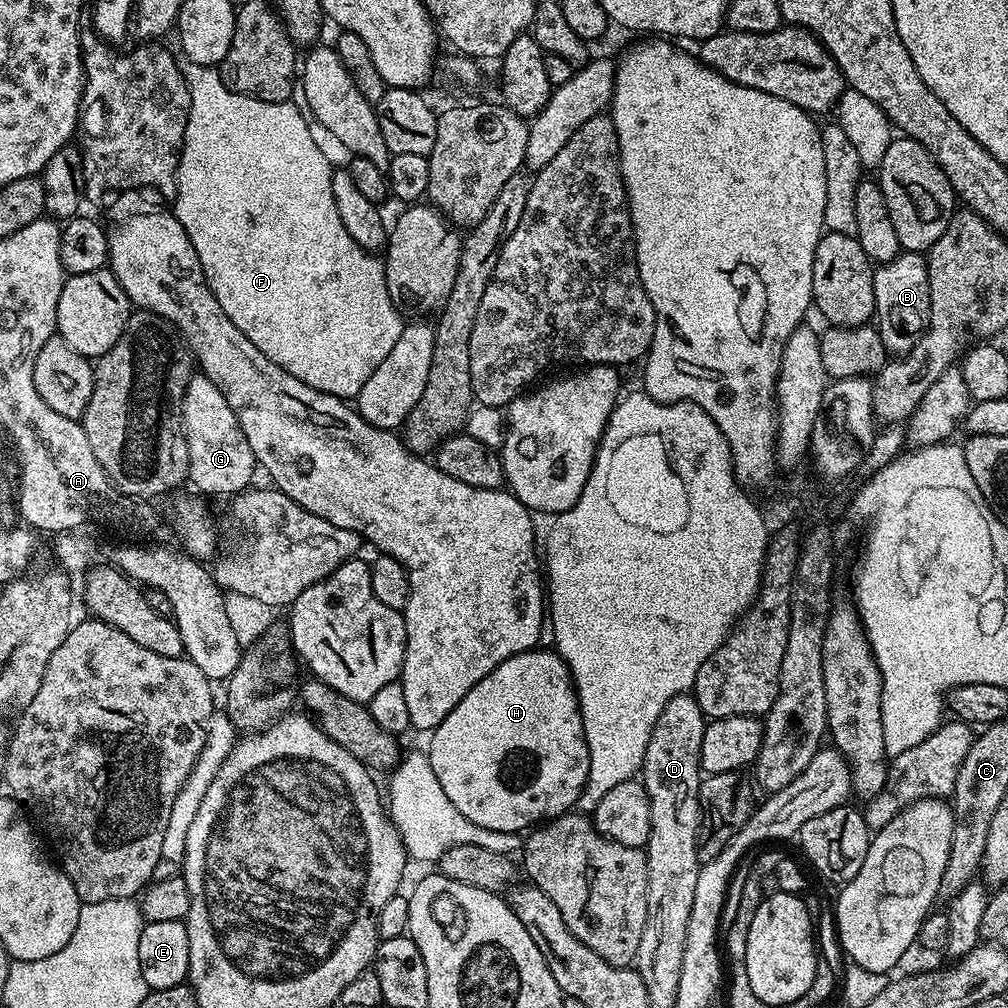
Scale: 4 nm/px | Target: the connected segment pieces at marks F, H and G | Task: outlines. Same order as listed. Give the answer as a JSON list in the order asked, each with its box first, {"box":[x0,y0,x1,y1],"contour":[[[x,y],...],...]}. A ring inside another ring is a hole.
[{"box":[174,59,405,398],"contour":[[[181,59],[180,69],[182,70],[182,78],[186,78],[186,86],[190,90],[190,118],[186,122],[184,145],[180,151],[180,161],[176,171],[176,195],[174,197],[176,208],[174,207],[174,214],[178,218],[178,222],[182,222],[182,230],[186,230],[186,234],[198,254],[198,262],[202,266],[202,274],[206,278],[208,289],[212,291],[214,298],[218,298],[218,306],[222,306],[226,318],[230,318],[230,322],[234,322],[234,326],[238,326],[238,330],[242,330],[242,334],[246,334],[246,338],[250,338],[250,342],[254,342],[254,346],[258,346],[258,350],[262,350],[262,354],[266,354],[266,358],[270,358],[270,362],[282,366],[282,370],[286,370],[286,374],[294,374],[294,378],[298,378],[298,382],[306,382],[306,386],[314,386],[314,390],[322,390],[326,394],[334,394],[341,398],[355,398],[362,390],[362,386],[366,386],[366,378],[370,378],[370,374],[374,374],[374,370],[378,370],[378,366],[382,366],[382,358],[386,358],[390,354],[390,349],[394,346],[394,342],[398,342],[398,338],[404,329],[405,321],[403,319],[400,320],[400,316],[402,317],[401,309],[397,308],[396,303],[390,298],[390,290],[386,290],[386,274],[384,273],[381,257],[366,251],[362,246],[358,246],[358,242],[354,242],[354,238],[350,238],[350,233],[346,231],[346,226],[342,226],[342,218],[338,214],[338,206],[334,206],[334,190],[332,189],[334,165],[328,161],[327,154],[320,149],[320,144],[316,141],[315,134],[312,133],[313,125],[310,123],[309,117],[303,111],[300,113],[295,108],[295,103],[262,102],[258,98],[250,98],[246,94],[238,94],[234,90],[230,90],[222,82],[219,67]]]},{"box":[426,650,590,833],"contour":[[[549,650],[549,652],[540,651],[523,652],[514,658],[506,658],[506,662],[494,666],[494,670],[490,670],[490,674],[486,674],[486,678],[482,678],[482,682],[478,682],[478,686],[474,686],[474,690],[470,690],[470,694],[466,694],[466,698],[462,698],[462,702],[458,702],[458,706],[454,706],[454,710],[450,710],[450,714],[446,714],[444,721],[436,728],[433,728],[430,733],[432,741],[426,747],[426,753],[430,766],[433,767],[438,776],[438,782],[442,784],[442,789],[450,798],[450,801],[454,802],[454,806],[470,822],[477,823],[478,826],[482,826],[486,830],[523,833],[525,830],[539,825],[545,818],[562,816],[565,812],[576,808],[576,799],[580,797],[582,790],[586,786],[586,778],[590,770],[590,754],[584,737],[580,699],[576,697],[576,688],[572,684],[572,675],[568,672],[564,657],[559,652],[555,650]]]},{"box":[180,374,258,498],"contour":[[[202,374],[192,375],[186,386],[180,419],[188,447],[188,480],[197,488],[193,488],[197,493],[203,494],[205,497],[231,498],[245,491],[253,483],[252,475],[258,472],[258,465],[250,450],[250,442],[246,442],[246,434],[242,434],[242,430],[238,426],[238,418],[234,414],[234,410],[230,410],[230,402],[226,402],[222,390],[218,390],[218,386],[214,386],[214,382],[210,382],[210,378],[206,378]]]}]

